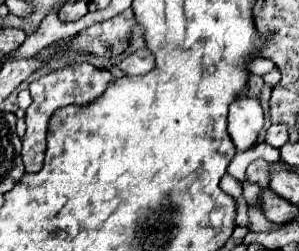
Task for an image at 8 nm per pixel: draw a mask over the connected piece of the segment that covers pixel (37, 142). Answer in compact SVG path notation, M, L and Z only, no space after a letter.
M76 64L70 68L62 68L56 70L44 78L38 78L36 82L30 84L30 96L32 96L32 104L26 110L26 134L22 138L22 158L24 158L24 166L26 172L38 172L44 166L44 152L46 152L46 134L50 128L50 118L56 110L76 104L76 106L88 106L92 104L96 98L100 98L104 94L104 90L108 88L108 84L112 82L112 74L110 72L100 72L98 68L94 68L92 64Z

